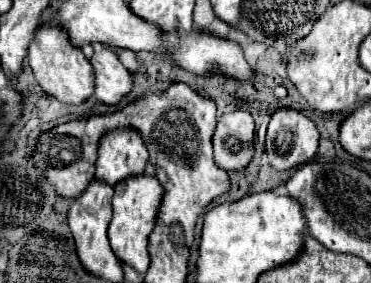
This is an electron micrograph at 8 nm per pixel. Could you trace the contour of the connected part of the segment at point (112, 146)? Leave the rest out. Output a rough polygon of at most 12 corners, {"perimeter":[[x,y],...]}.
{"perimeter":[[113,129],[99,141],[95,177],[115,185],[149,159],[137,129]]}

